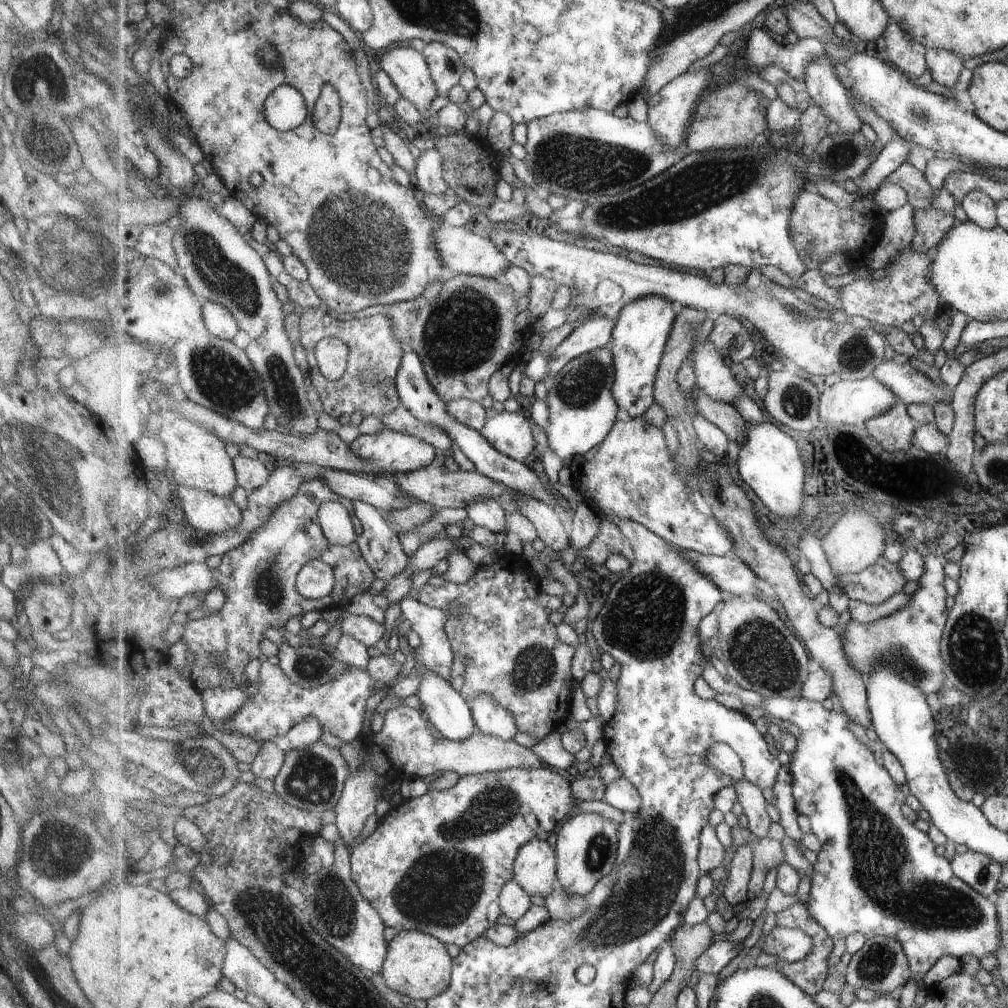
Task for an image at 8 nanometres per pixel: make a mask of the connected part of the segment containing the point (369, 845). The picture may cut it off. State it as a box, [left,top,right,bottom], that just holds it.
[350,766,576,949]

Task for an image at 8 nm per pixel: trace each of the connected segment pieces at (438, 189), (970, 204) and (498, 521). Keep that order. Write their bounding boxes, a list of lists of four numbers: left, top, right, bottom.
[[414,148,450,194],[961,190,998,229],[466,498,510,534]]

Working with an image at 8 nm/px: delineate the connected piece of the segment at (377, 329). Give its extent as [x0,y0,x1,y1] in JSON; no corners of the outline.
[300,307,407,419]

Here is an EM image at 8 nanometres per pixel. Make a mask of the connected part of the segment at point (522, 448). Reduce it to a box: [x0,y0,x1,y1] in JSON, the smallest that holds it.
[480,409,540,461]

